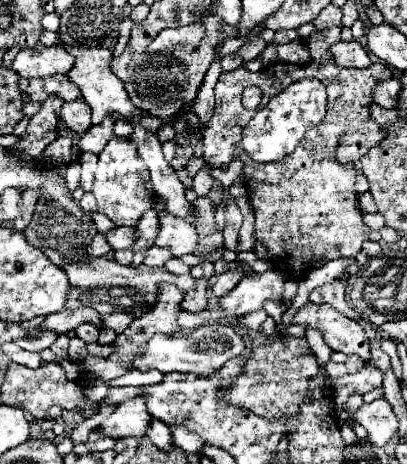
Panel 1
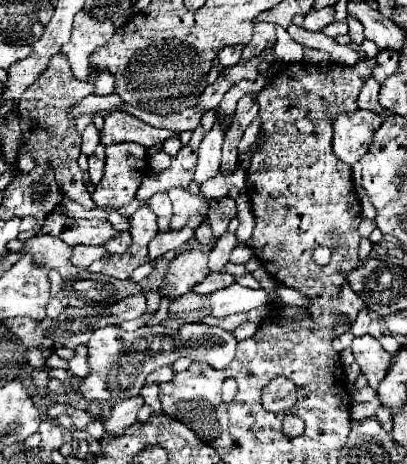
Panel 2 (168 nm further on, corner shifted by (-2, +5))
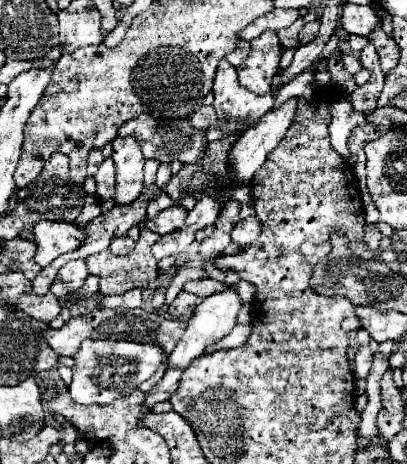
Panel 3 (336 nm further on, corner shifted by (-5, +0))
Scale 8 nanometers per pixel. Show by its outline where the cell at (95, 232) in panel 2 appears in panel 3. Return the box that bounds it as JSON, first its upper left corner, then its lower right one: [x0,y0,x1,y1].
[34,220,84,268]

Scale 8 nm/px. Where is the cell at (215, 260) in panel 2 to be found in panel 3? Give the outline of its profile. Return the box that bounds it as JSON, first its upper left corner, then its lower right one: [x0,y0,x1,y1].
[232,216,260,246]

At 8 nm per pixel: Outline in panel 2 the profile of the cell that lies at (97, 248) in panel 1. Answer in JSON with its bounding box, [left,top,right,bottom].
[73,245,105,267]

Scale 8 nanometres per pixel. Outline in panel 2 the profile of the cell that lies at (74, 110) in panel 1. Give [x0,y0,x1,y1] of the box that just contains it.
[81,123,99,155]

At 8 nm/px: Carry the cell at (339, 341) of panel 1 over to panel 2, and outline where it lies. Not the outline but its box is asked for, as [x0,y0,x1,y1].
[351,335,391,387]

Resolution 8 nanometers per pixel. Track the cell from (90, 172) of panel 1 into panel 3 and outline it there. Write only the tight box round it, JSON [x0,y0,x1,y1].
[94,158,116,200]

